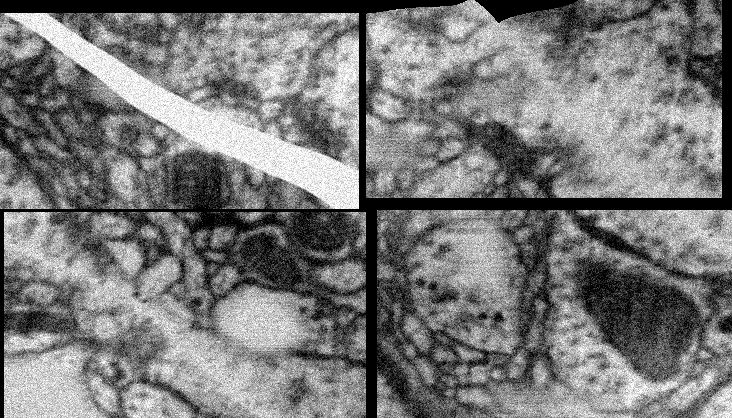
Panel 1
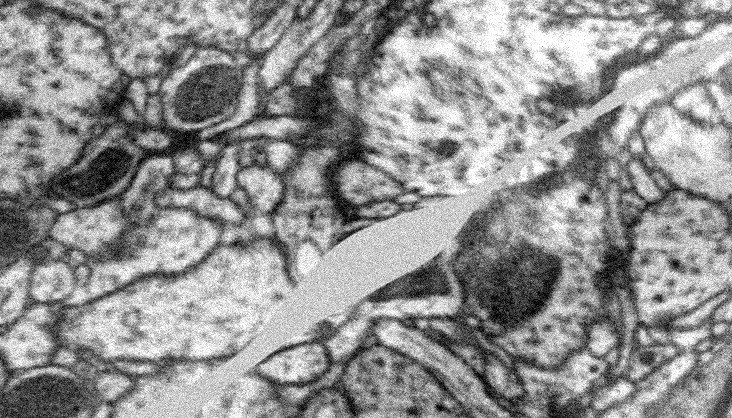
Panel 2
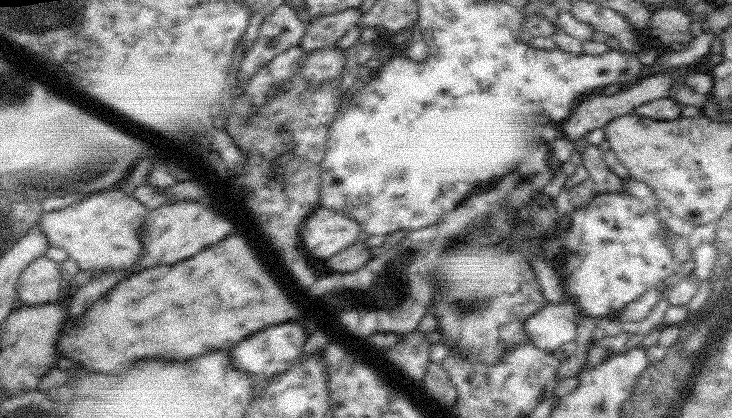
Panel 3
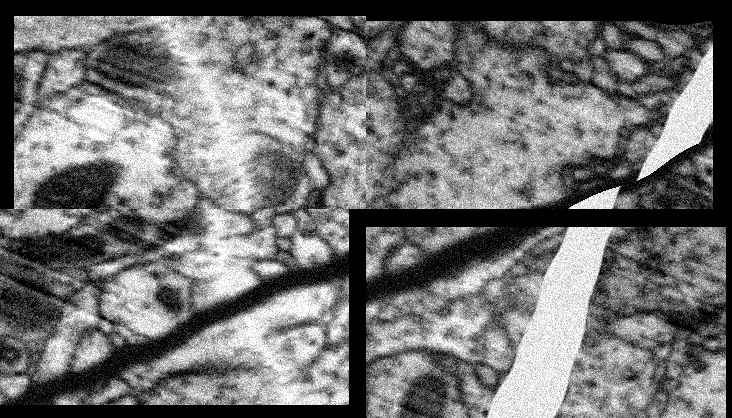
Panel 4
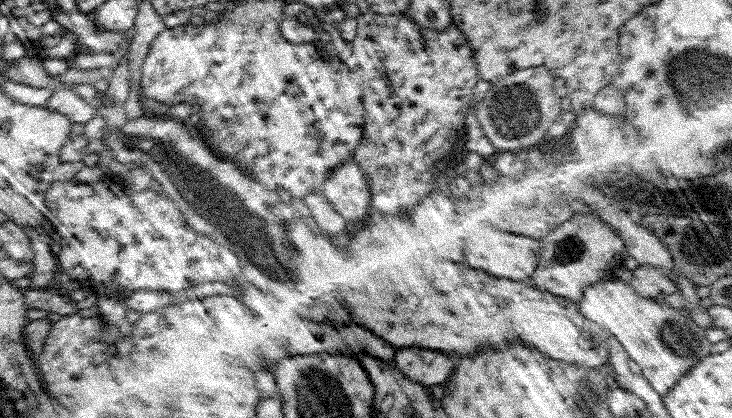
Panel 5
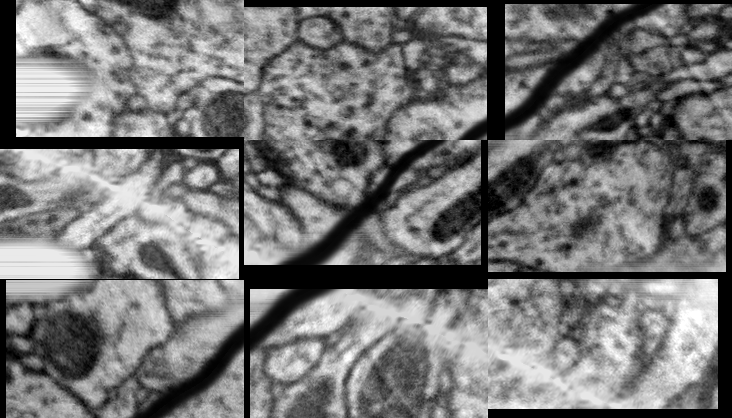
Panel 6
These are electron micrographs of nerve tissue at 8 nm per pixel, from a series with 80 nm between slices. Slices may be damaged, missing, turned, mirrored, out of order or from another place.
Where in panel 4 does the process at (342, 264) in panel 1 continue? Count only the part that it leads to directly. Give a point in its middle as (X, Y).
(150, 307)

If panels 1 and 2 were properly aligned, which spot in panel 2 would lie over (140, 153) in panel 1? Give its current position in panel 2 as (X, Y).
(259, 55)

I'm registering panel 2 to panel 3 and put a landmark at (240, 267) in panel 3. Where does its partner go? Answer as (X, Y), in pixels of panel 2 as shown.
(242, 272)

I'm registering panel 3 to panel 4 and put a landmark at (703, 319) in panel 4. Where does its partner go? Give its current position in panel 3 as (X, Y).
(606, 316)

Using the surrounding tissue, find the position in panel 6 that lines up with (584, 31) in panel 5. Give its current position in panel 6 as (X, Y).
(167, 44)

